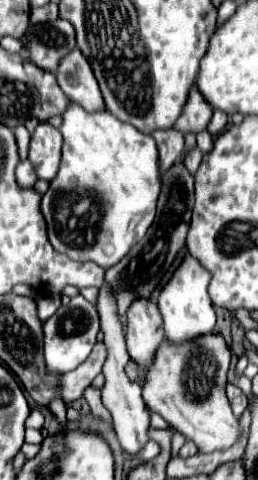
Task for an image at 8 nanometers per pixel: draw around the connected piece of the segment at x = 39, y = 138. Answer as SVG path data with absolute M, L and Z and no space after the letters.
M39 123L35 133L31 135L31 147L29 147L29 159L35 165L39 179L55 177L61 161L61 147L63 137L59 129L55 129L49 123Z

